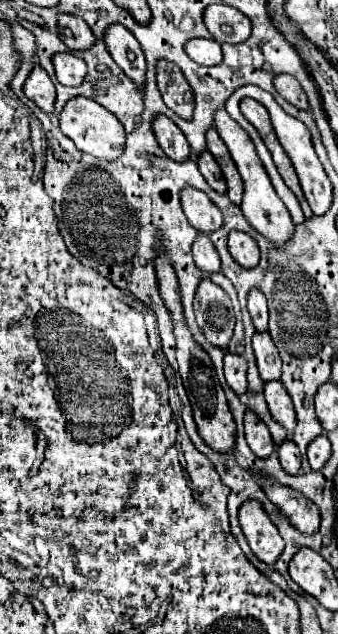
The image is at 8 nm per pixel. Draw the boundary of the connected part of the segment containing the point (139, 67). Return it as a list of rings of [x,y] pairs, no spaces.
[[[111,25],[105,31],[105,45],[111,57],[115,59],[115,63],[125,71],[125,75],[143,93],[147,61],[139,47],[139,41],[123,25]]]

